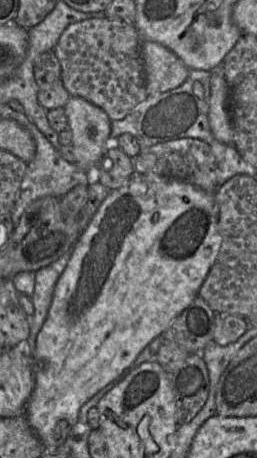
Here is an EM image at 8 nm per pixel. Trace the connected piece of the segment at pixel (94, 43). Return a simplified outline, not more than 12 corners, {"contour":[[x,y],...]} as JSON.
{"contour":[[134,23],[70,24],[64,87],[125,118],[148,97]]}

